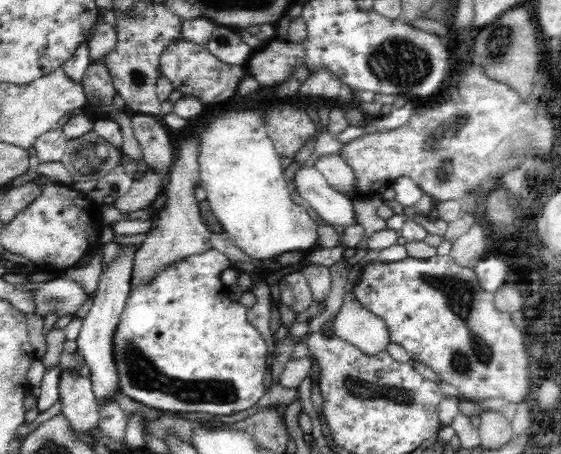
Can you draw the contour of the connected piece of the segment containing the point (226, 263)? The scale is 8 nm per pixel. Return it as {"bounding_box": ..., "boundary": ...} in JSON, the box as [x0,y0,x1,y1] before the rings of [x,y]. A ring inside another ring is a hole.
{"bounding_box":[112,248,266,415],"boundary":[[[212,248],[205,250],[204,253],[192,254],[181,261],[173,262],[172,265],[164,266],[152,275],[146,282],[140,282],[130,289],[128,299],[122,313],[116,332],[112,335],[112,359],[116,364],[116,377],[118,386],[124,395],[128,395],[138,403],[144,403],[148,407],[161,409],[161,411],[170,412],[191,412],[202,411],[212,415],[236,415],[240,411],[246,411],[254,407],[259,399],[264,397],[266,387],[264,386],[264,377],[266,377],[266,341],[247,319],[247,309],[229,298],[230,287],[220,281],[220,272],[226,268],[233,267],[232,262],[226,258],[226,255]]]}

